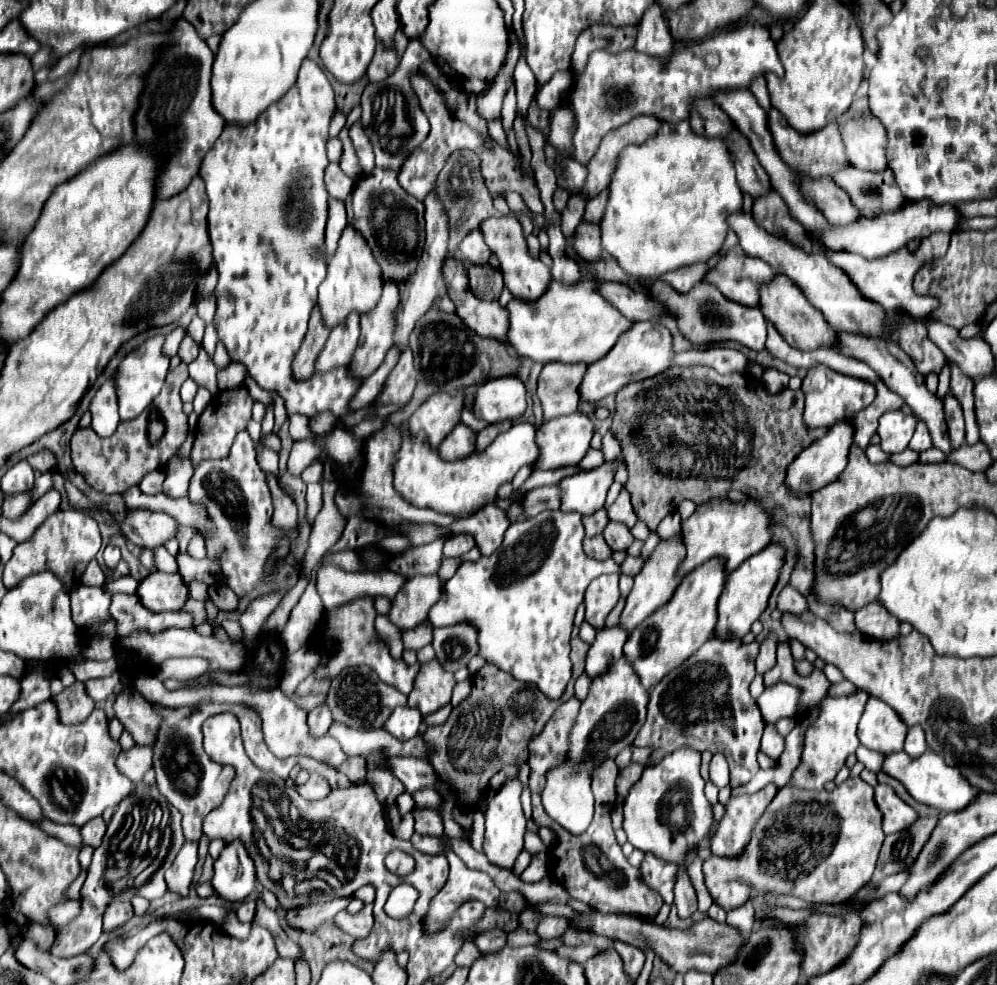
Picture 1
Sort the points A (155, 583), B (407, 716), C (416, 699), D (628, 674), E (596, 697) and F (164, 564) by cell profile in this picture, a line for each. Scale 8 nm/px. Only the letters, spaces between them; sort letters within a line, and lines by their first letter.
A
B
C
D E
F

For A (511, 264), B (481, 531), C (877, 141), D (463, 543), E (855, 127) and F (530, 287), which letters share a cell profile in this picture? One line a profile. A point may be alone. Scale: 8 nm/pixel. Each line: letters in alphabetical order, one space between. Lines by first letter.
A F
B
C E
D

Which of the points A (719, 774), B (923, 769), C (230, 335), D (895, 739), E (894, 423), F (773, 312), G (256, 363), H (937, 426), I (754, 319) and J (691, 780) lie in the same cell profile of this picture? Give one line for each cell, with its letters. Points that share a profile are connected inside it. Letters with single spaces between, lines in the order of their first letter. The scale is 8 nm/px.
A
B
C G
D
E
F
H
I
J

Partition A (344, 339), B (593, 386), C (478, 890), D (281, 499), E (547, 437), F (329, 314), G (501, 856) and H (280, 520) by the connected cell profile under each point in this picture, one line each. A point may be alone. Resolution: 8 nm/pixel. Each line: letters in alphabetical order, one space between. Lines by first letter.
A
B
C
D H
E
F
G

